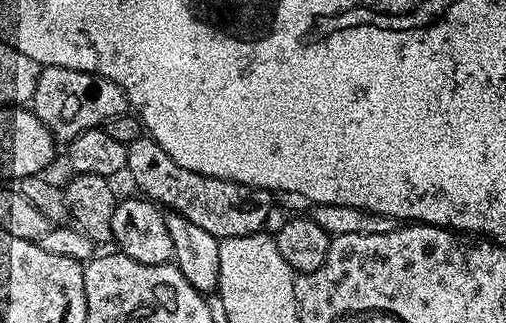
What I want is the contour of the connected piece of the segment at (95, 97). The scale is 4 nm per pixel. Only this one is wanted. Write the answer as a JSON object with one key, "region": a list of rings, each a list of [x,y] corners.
{"region":[[[45,66],[34,84],[30,108],[46,124],[57,143],[67,144],[74,136],[103,127],[114,116],[129,113],[128,97],[110,79],[74,68]]]}

